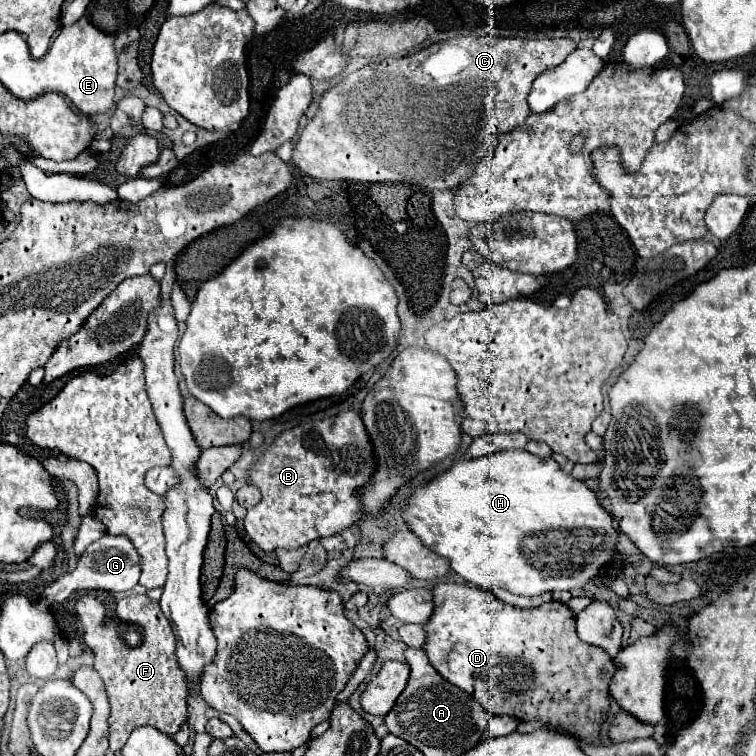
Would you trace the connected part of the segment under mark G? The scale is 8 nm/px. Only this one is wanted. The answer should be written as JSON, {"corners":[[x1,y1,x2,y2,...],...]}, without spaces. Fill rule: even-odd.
{"corners":[[102,535,98,541,88,545,84,555,78,559,76,569,72,573,64,575,64,577,58,577,56,581,47,585,42,591,42,596,45,602,51,606,54,603,62,603,74,591,94,591,94,589,102,589,102,591,128,591,134,585,138,585,138,577,140,577,138,553,132,547,130,539,128,537]]}

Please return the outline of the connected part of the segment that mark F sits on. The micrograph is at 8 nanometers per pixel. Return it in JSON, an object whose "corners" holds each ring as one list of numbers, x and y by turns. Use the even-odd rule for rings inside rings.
{"corners":[[130,595,118,601,116,619,102,623,106,617,105,606,95,597,80,597,76,601,76,615,81,624,82,641,94,653,94,669,104,679,108,699,110,699,110,749,120,753,126,737,134,727,151,725,169,736,180,729,188,719,186,711,186,681,182,669,176,665,176,639,164,617,158,601,146,595],[136,625,142,633,142,643,130,647,122,639,122,627]]}

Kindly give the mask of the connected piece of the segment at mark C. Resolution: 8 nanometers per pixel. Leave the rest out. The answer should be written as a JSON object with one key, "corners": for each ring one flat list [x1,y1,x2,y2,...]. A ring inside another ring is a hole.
{"corners":[[456,37,434,43,406,57,390,57,344,75,328,89,316,115,300,133,292,163,314,179,342,179,364,183,418,183,428,189,454,189,496,147,498,135,524,123,530,115,526,97,532,81,546,69,560,65,576,43,562,39]]}

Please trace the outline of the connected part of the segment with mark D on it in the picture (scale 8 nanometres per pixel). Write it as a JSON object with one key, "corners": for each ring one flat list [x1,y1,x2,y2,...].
{"corners":[[438,583,432,589,434,613,424,623,424,651,432,667,450,683,474,695,492,715,512,715,520,721,544,721,552,727,570,731,590,743,600,743,598,733,604,723,602,709,610,707,608,683,614,675,612,657,594,645,578,639,574,613,560,601,540,607,518,609,500,601,492,591,458,583]]}

